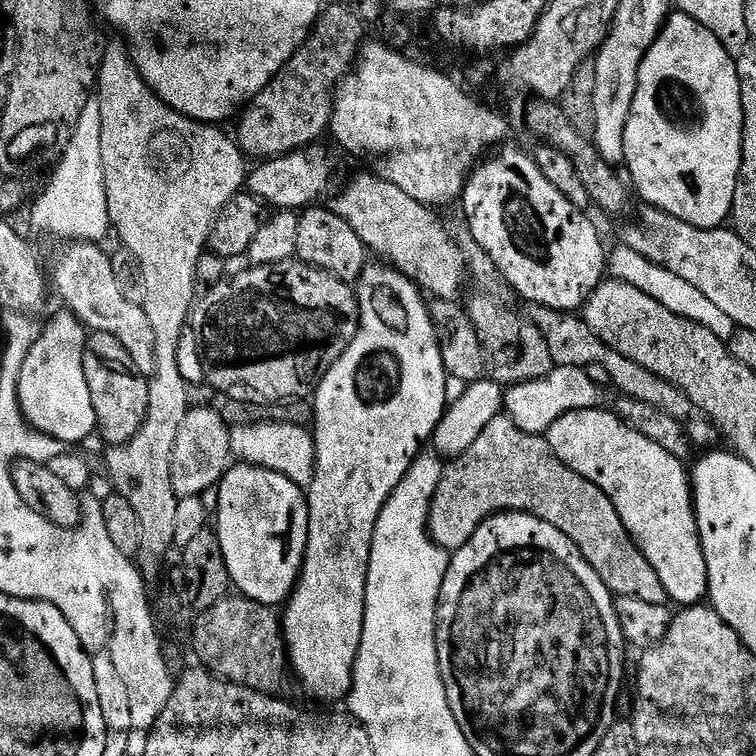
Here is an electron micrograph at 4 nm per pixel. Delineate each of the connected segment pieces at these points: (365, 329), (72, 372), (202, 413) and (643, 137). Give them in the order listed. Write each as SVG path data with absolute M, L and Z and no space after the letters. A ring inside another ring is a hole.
M376 262L365 268L364 273L355 285L354 291L356 301L360 303L360 328L356 331L356 336L350 342L348 349L342 354L342 358L338 358L338 362L334 362L334 366L330 366L330 370L324 375L322 382L317 386L314 393L316 473L312 479L312 484L306 490L308 498L308 545L304 551L304 564L300 567L300 579L297 580L292 595L283 609L285 612L282 612L287 663L290 665L294 676L300 679L301 686L316 700L343 701L352 690L352 671L356 665L358 650L362 646L362 630L364 629L364 615L366 614L366 582L368 581L368 567L370 566L370 554L372 553L376 523L390 498L390 494L394 494L398 482L402 482L402 478L410 470L410 466L416 463L416 457L421 455L423 448L420 447L431 441L436 432L436 427L440 425L440 419L444 417L450 403L446 394L449 375L442 362L441 337L436 335L436 328L432 325L430 308L422 295L421 289L416 287L414 281L406 279L395 268Z
M60 310L45 328L43 325L30 354L26 354L26 362L22 362L22 374L18 378L18 398L28 425L42 434L53 436L55 440L61 440L66 446L80 446L76 444L96 432L94 402L90 402L90 386L86 386L84 373L84 344L88 337L89 333L77 316L67 310Z
M191 407L182 427L178 430L175 443L174 458L171 466L171 480L174 490L181 499L200 496L217 487L220 480L233 463L232 432L229 424L219 414L215 407Z
M676 10L662 26L654 46L650 46L650 50L638 70L638 86L634 94L634 106L630 106L630 118L626 122L626 154L623 167L628 168L629 177L627 176L627 179L630 181L635 195L637 192L644 199L645 205L662 210L674 218L682 218L682 222L690 222L690 226L719 228L732 215L734 190L738 186L742 166L742 130L744 129L742 90L736 65L737 61L734 59L733 53L728 52L726 46L722 46L722 42L718 42L718 38L714 38L714 34L710 34L710 30L706 30L706 26L694 22L694 18L690 18L685 12Z

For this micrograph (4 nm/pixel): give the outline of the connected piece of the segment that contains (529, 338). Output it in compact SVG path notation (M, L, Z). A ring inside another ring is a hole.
M461 232L458 236L460 255L464 258L467 271L471 273L470 282L472 280L474 288L472 297L466 300L466 311L484 347L487 375L501 386L540 380L546 374L550 374L554 367L550 358L550 346L546 346L546 338L542 338L540 331L523 311L515 312L508 305L508 300L504 297L505 285L490 254L486 254L486 250L478 246L471 232Z

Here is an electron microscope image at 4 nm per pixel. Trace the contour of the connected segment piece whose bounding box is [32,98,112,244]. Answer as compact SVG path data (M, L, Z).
M99 99L86 102L78 126L74 126L70 142L58 157L56 173L44 188L44 193L32 208L32 224L48 236L57 236L60 242L87 242L100 244L112 228L106 202L106 178L102 170L102 106Z

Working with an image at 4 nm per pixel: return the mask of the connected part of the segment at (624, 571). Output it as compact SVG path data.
M506 414L494 417L490 426L486 426L486 430L478 434L470 450L449 459L444 464L444 473L438 482L436 493L432 496L432 505L428 511L428 535L432 537L437 548L451 554L466 546L470 538L474 538L474 530L478 530L478 526L482 526L484 520L500 512L525 512L534 518L542 518L542 522L550 522L554 530L562 530L562 534L566 534L566 538L574 542L582 558L590 562L594 574L602 578L613 597L642 598L642 602L651 604L669 603L658 574L654 574L654 566L646 562L642 550L638 550L626 526L622 526L618 510L614 510L614 502L610 502L610 498L606 498L606 494L602 494L602 490L598 490L594 482L570 470L570 466L566 466L562 458L554 454L548 439L544 436L526 434Z

